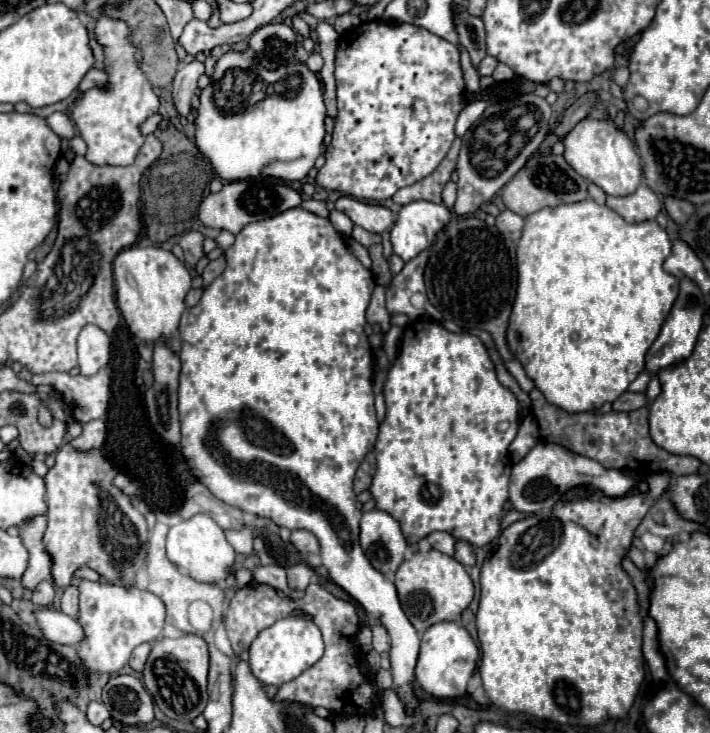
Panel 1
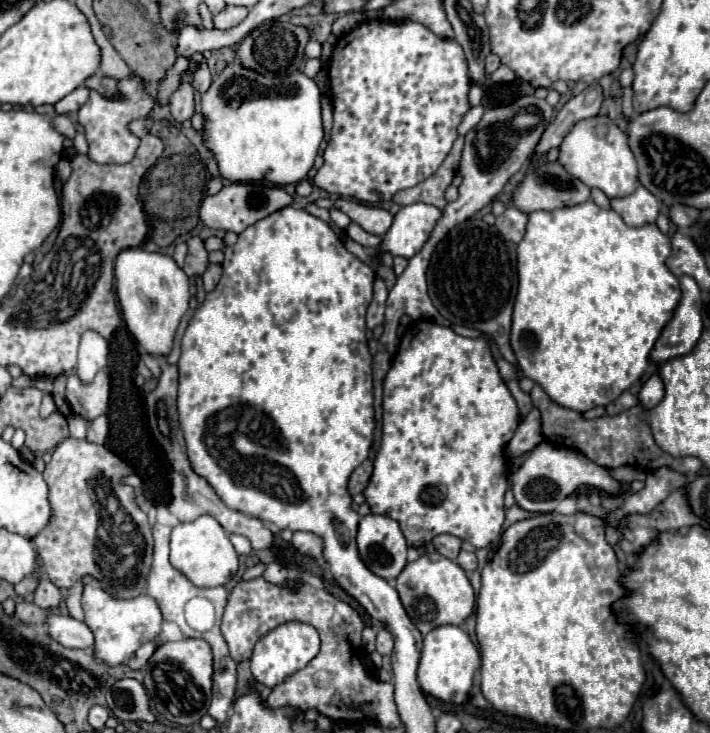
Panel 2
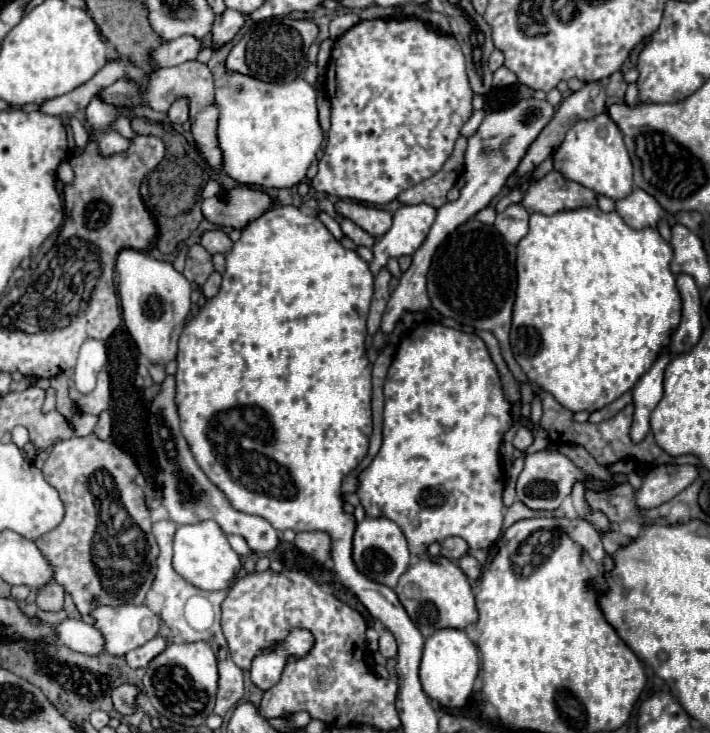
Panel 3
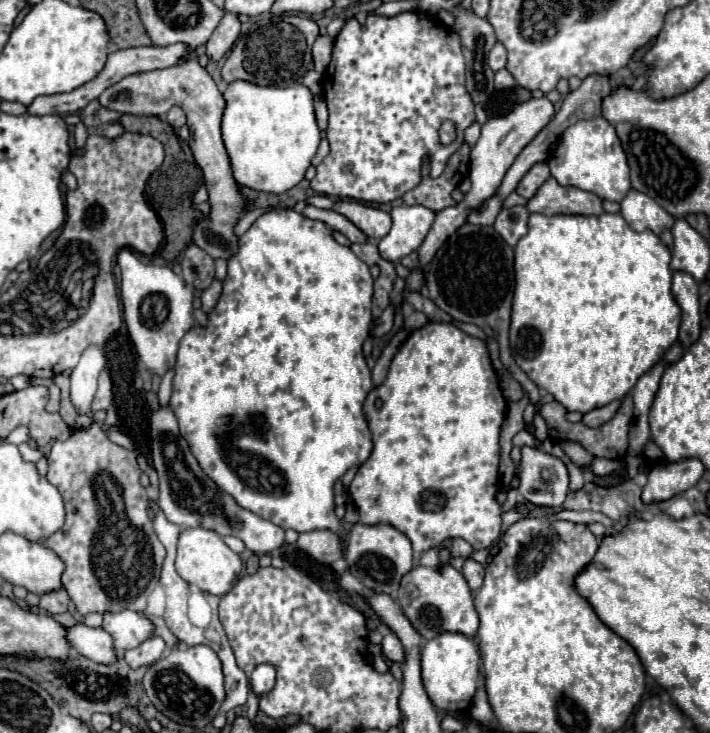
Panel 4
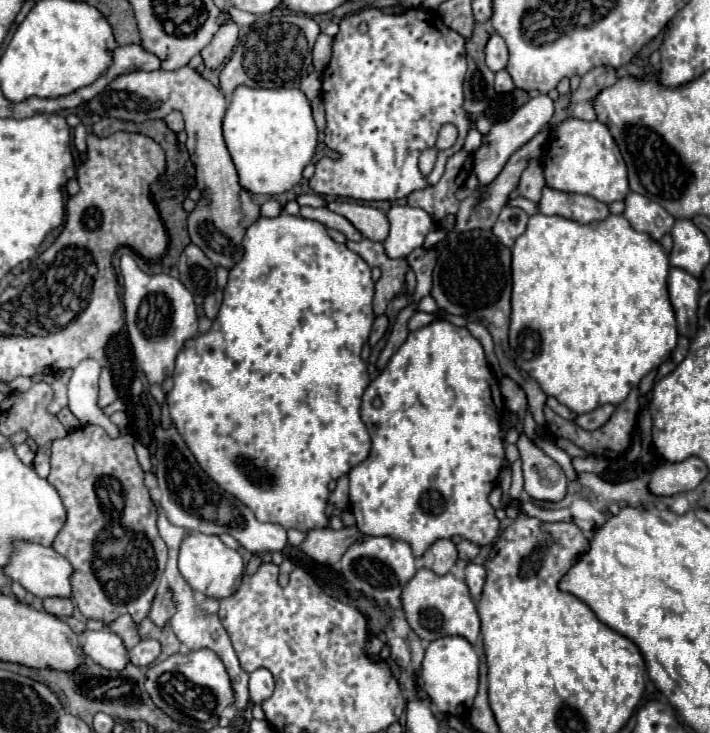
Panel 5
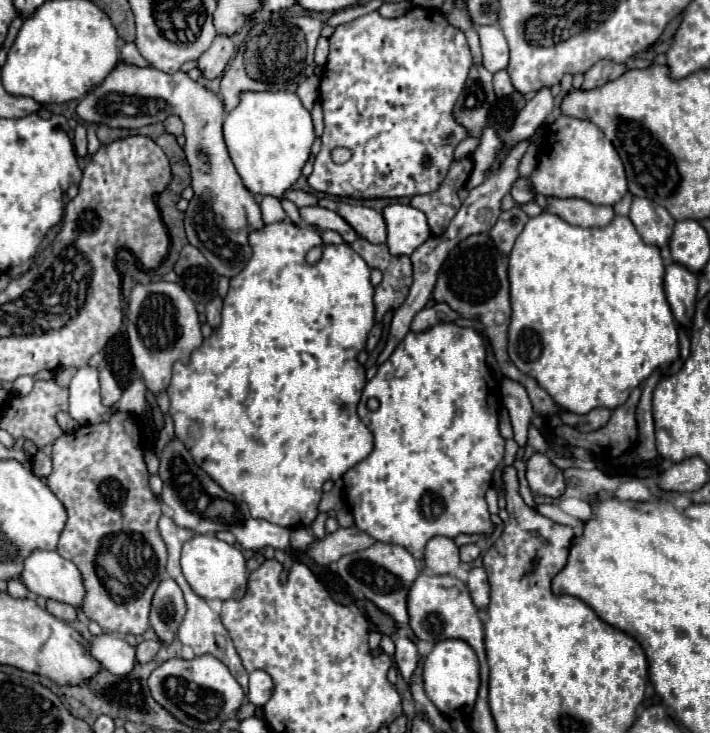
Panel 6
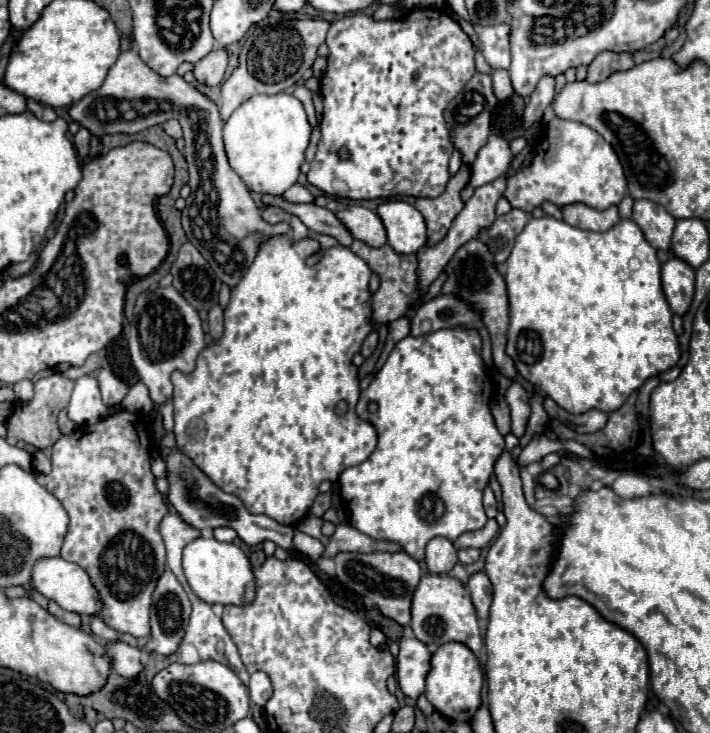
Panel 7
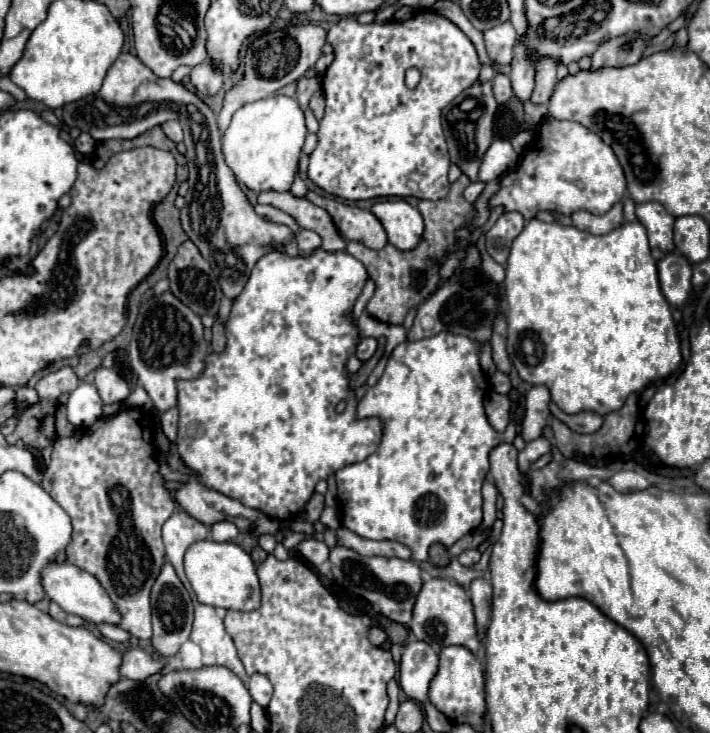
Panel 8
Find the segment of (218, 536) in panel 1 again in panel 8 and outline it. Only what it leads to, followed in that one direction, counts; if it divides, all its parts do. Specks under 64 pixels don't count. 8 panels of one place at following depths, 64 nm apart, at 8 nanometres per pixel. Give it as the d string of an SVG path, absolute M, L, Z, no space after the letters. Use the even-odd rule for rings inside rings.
M200 540L194 542L184 554L184 570L196 592L196 598L208 606L226 610L252 610L260 606L260 584L250 556L234 542Z

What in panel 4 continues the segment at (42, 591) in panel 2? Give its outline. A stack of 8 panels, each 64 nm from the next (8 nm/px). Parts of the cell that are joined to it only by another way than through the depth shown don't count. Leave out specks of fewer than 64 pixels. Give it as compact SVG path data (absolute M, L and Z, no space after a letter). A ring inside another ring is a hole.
M64 588L60 590L52 590L52 592L46 592L44 596L40 596L40 608L46 610L48 614L62 614L68 610L68 594L64 592Z

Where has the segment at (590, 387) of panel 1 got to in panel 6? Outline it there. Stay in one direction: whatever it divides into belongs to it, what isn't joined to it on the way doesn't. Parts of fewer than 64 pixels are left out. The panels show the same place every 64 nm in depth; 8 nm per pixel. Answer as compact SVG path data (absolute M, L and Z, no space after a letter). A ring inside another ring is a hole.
M542 212L528 220L522 234L516 238L516 244L510 252L510 266L508 266L508 280L510 280L510 300L512 300L512 320L508 332L508 356L510 360L528 376L536 378L536 382L552 396L556 404L566 408L574 414L588 414L594 408L616 408L624 404L630 392L640 386L654 370L670 366L678 358L678 334L676 322L670 310L670 304L664 294L664 260L660 256L660 248L646 244L642 236L636 232L634 224L628 216L614 216L610 224L600 228L580 228L574 224L564 222L556 214Z

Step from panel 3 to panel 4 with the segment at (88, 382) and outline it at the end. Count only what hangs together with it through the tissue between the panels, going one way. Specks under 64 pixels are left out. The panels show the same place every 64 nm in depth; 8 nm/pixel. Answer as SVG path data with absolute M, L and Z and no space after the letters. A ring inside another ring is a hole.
M88 346L80 356L78 366L72 370L70 398L78 414L92 414L88 404L96 394L96 380L104 366L106 366L104 350L98 346Z

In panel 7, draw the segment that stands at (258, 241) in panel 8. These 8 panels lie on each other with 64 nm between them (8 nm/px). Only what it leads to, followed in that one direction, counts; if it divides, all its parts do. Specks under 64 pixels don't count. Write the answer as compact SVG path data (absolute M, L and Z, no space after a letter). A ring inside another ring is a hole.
M134 50L122 52L116 60L116 64L110 68L104 84L90 92L88 96L84 96L80 102L76 102L70 108L70 116L72 120L76 120L80 126L88 128L92 134L96 136L104 136L104 134L136 134L144 128L150 128L158 122L158 114L166 114L166 118L178 118L184 130L184 140L186 140L186 162L190 168L190 188L192 194L186 200L186 208L182 210L182 226L184 232L188 236L188 240L200 250L200 254L208 260L208 264L212 266L212 270L216 272L216 276L228 284L230 288L236 286L240 282L240 276L244 276L244 272L248 270L248 264L252 264L254 256L256 256L256 242L242 242L248 234L262 234L262 240L266 240L272 234L286 234L290 230L290 226L286 222L270 226L262 220L260 216L260 208L254 204L246 184L240 180L240 176L230 168L226 152L224 152L224 142L222 142L222 118L218 112L218 106L204 96L198 88L194 88L192 84L188 84L182 76L174 74L174 76L160 76L156 74L152 68L148 68L140 56Z

